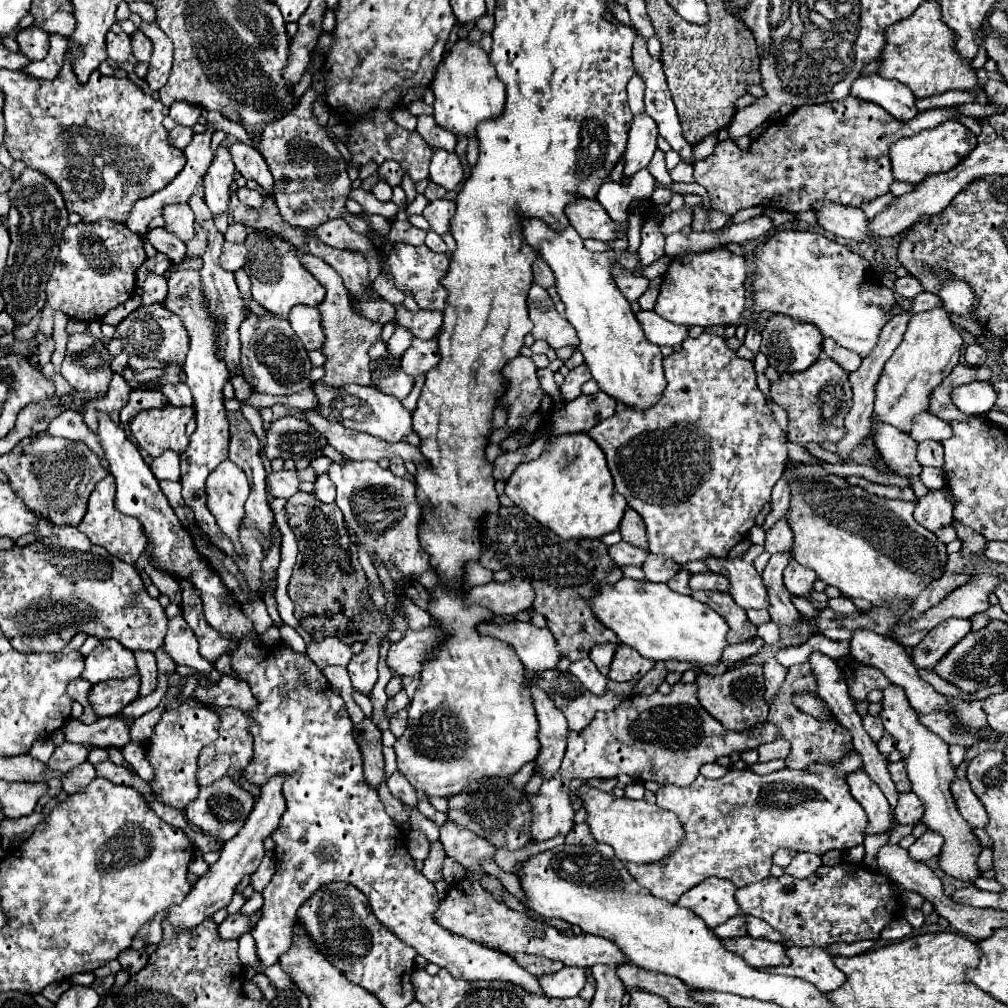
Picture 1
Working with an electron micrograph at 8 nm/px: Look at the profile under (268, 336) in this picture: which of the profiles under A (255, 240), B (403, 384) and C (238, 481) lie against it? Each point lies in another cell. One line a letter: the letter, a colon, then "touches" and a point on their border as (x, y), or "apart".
A: touches (280, 317)
B: apart
C: apart

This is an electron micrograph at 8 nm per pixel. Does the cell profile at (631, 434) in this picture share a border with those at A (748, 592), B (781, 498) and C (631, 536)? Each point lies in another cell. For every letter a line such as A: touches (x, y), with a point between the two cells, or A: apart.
A: touches (715, 555)
B: touches (772, 489)
C: touches (644, 524)

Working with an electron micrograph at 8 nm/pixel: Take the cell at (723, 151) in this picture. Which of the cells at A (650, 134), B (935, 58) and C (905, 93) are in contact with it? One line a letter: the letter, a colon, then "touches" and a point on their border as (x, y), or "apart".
A: apart
B: touches (982, 104)
C: touches (883, 108)

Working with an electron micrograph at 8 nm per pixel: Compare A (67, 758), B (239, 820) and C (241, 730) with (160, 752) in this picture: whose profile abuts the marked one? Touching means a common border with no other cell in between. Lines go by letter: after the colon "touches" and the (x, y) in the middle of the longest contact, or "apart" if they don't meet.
A: apart
B: touches (192, 800)
C: touches (207, 745)

